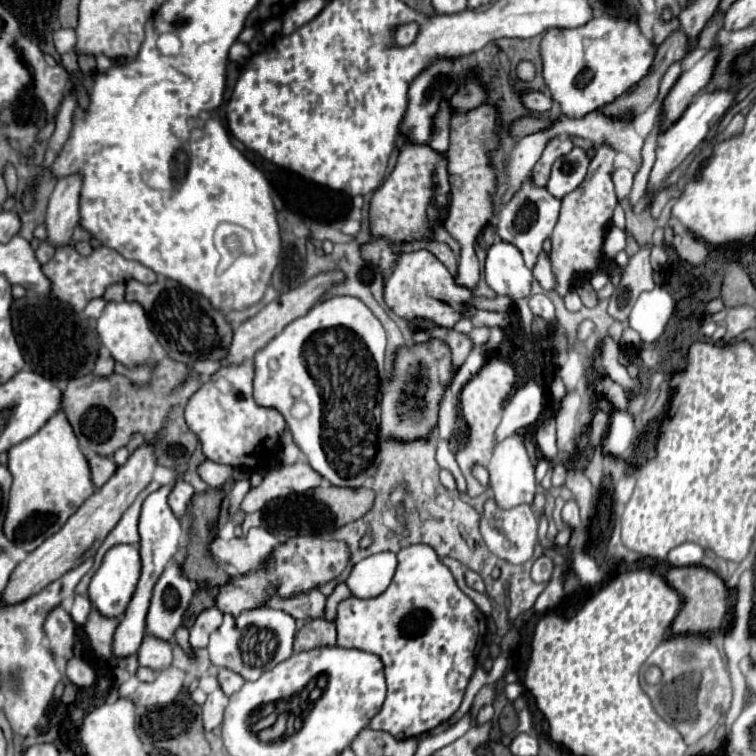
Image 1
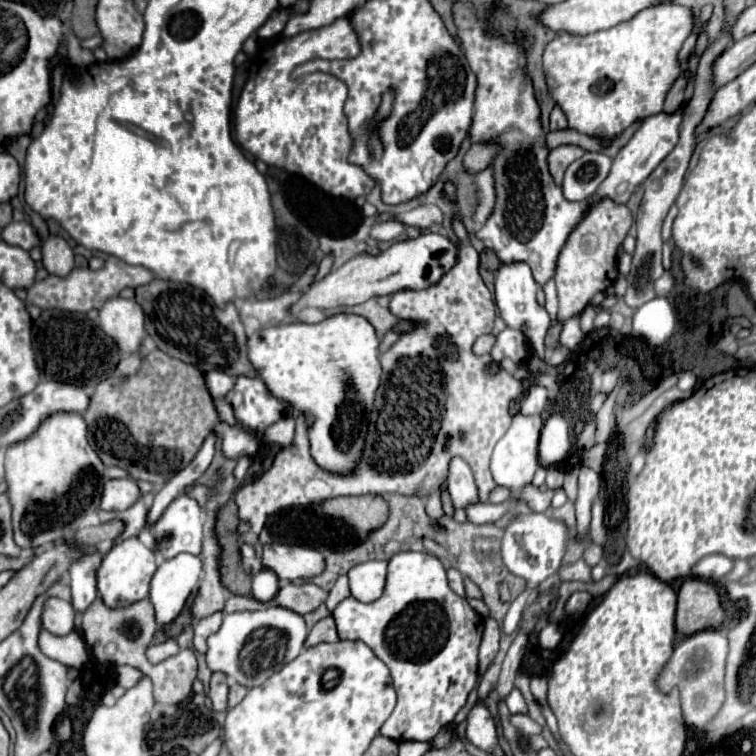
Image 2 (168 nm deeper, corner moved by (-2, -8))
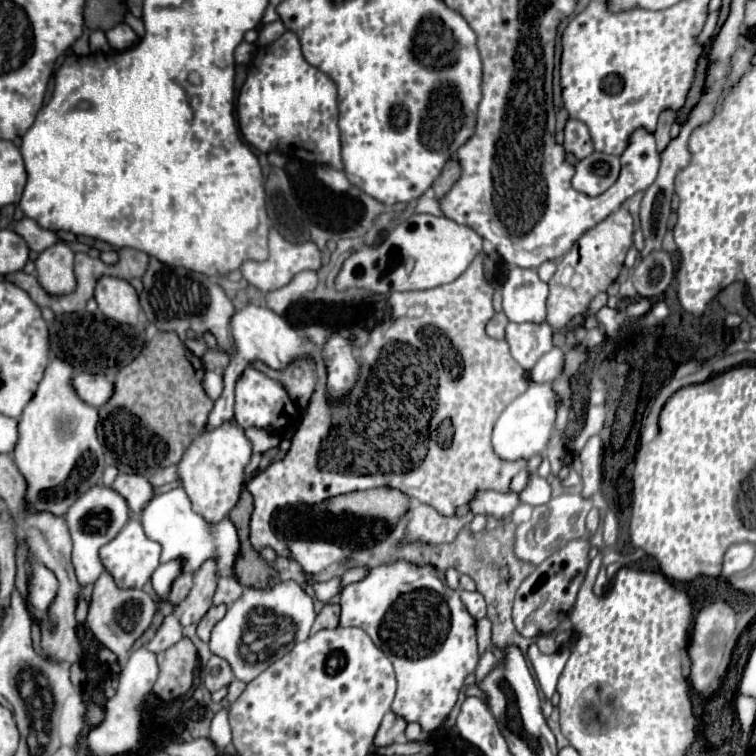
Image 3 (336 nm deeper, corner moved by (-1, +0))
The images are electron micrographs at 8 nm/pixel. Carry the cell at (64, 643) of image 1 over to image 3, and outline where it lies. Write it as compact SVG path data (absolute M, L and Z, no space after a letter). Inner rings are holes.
M34 561L34 577L32 577L28 591L30 591L30 599L32 599L34 607L38 611L46 613L58 593L58 581L56 581L54 573L50 573L50 569L46 569L42 563Z

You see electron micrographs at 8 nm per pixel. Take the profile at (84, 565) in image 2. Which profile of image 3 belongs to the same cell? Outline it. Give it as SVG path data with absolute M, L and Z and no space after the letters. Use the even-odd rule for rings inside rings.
M94 487L94 489L86 491L74 503L74 509L70 509L70 513L66 513L68 529L72 535L72 543L74 543L72 565L74 565L74 571L76 571L76 577L78 577L78 583L82 589L86 585L92 585L104 571L104 567L98 559L98 549L116 537L116 533L126 525L128 517L130 517L130 509L128 509L126 501L118 493L114 493L114 489L110 489L110 487Z

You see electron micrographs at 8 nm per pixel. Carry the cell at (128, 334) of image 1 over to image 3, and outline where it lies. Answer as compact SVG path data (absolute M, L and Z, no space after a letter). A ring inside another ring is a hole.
M102 277L96 285L94 299L98 303L98 309L106 317L112 317L118 323L136 325L140 305L138 295L128 281L116 277Z

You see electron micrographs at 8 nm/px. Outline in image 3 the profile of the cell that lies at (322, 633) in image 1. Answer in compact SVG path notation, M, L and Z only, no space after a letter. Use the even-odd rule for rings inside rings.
M324 605L324 609L318 613L314 625L312 625L312 635L318 633L320 629L334 629L338 627L338 617L340 617L340 605Z

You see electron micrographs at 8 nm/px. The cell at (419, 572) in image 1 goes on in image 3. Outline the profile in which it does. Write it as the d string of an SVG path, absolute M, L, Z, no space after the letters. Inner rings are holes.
M398 559L374 567L366 579L346 585L340 593L340 607L340 625L364 629L374 645L386 651L388 659L392 661L398 681L392 711L408 723L420 723L424 733L434 733L454 709L464 687L464 679L474 673L478 665L476 621L466 611L458 591L448 589L446 583L442 587L442 577L438 577L438 569L434 565L414 565L410 561Z

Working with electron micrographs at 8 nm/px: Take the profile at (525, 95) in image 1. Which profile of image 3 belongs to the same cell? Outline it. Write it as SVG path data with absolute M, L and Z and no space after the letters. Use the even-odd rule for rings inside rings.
M568 119L566 127L564 127L564 149L574 153L578 159L588 157L594 147L590 143L590 135L588 135L588 127L576 119Z

